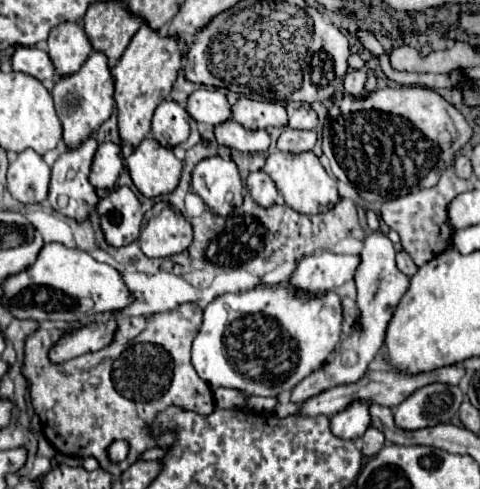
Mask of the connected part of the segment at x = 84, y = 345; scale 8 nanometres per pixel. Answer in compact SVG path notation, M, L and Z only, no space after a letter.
M119 311L109 313L109 317L97 317L95 321L87 323L83 329L73 331L65 335L49 353L53 363L63 363L73 357L79 357L89 351L99 351L101 347L109 345L113 339L113 331L117 329L115 325L115 315Z

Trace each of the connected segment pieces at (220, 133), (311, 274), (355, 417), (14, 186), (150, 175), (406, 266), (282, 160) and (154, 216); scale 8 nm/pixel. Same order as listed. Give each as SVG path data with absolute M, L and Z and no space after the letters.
M227 119L223 125L217 125L215 137L217 137L219 145L225 145L229 149L237 149L237 151L243 151L243 153L249 153L249 151L251 153L253 151L263 153L271 145L271 135L265 129L251 131L251 129L241 127L233 119Z
M323 251L301 259L289 283L311 293L323 293L351 281L359 263L359 255L335 255L331 251Z
M353 401L345 411L339 411L331 417L331 431L339 439L357 439L371 427L369 403Z
M25 149L9 165L7 187L21 203L41 203L47 197L51 167L33 149Z
M149 135L127 157L127 169L135 187L145 197L161 197L173 193L179 185L183 163L169 147L159 145Z
M399 251L397 253L397 267L399 267L399 271L403 271L409 277L413 277L417 273L417 265L413 263L413 259L409 257L407 251Z
M307 151L307 153L271 153L267 157L265 163L265 171L271 175L271 179L275 181L277 189L281 191L281 195L285 197L285 203L295 209L297 213L307 213L307 215L315 215L325 211L327 207L333 207L333 203L339 201L339 193L337 193L337 179L331 177L323 165L319 163L317 155Z
M157 201L151 211L145 213L145 225L139 235L141 251L147 257L171 257L185 251L193 243L193 229L181 211L173 209L167 201Z

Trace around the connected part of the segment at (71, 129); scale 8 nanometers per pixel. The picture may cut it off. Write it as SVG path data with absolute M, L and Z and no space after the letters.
M93 51L77 73L57 79L51 95L55 101L55 111L63 123L63 141L67 147L77 147L91 133L95 133L103 121L109 119L115 109L113 87L113 75L107 65L107 57L101 51Z

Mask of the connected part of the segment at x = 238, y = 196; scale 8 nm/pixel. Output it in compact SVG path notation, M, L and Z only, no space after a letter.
M219 155L203 159L193 169L193 191L215 215L229 215L243 203L243 183L237 165Z

